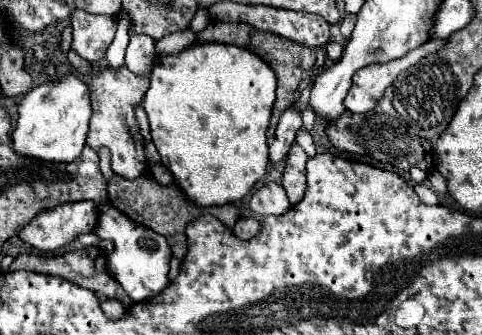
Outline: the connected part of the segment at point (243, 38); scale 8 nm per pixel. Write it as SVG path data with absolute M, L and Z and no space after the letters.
M209 22L207 28L203 32L199 32L197 42L219 42L219 44L235 44L239 48L247 48L251 52L255 52L259 58L263 58L271 70L277 74L277 98L273 104L273 116L271 116L271 124L269 124L269 138L275 136L275 128L277 122L283 114L285 108L289 108L301 94L301 90L311 82L311 76L315 74L315 70L321 66L323 60L323 52L321 50L311 50L305 46L299 46L295 42L287 42L287 38L279 38L271 32L261 32L255 30L247 24L223 24L223 22Z

